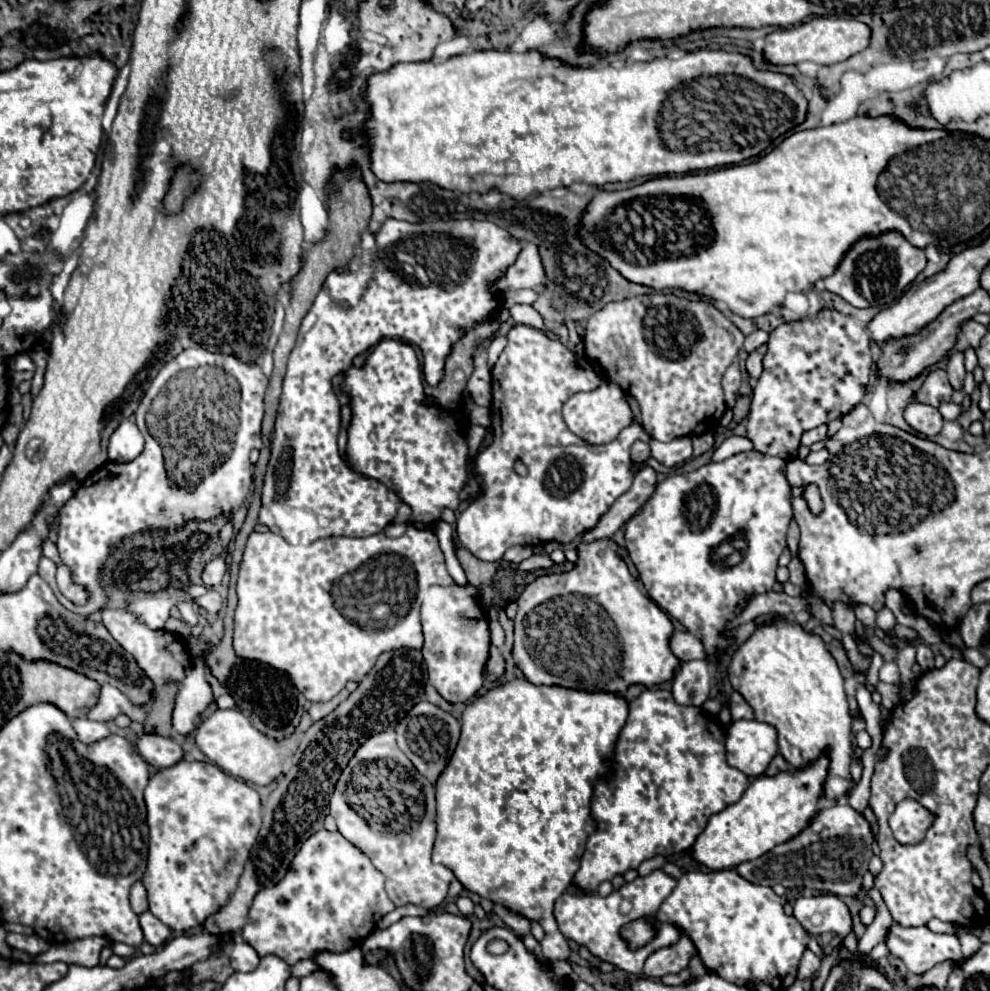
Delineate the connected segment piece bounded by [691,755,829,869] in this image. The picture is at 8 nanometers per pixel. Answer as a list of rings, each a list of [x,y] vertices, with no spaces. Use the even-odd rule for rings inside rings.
[[[821,755],[801,771],[779,773],[775,777],[761,775],[753,779],[743,797],[737,803],[727,805],[723,811],[715,813],[707,827],[699,833],[691,847],[691,857],[709,869],[733,869],[739,863],[761,857],[775,845],[791,839],[813,819],[817,813],[817,801],[821,797],[823,781],[827,775],[829,759]]]

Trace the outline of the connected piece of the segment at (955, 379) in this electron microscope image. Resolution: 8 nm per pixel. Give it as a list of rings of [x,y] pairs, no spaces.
[[[953,353],[949,357],[947,365],[947,375],[949,383],[955,391],[963,391],[963,379],[965,379],[965,367],[963,367],[963,353]]]

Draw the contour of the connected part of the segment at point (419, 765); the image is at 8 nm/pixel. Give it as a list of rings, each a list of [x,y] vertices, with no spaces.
[[[421,701],[395,727],[395,733],[397,733],[399,749],[411,759],[415,769],[423,777],[427,777],[431,783],[435,783],[437,775],[441,775],[441,771],[445,769],[445,765],[451,759],[455,745],[459,741],[459,721],[451,713],[439,709],[437,705],[433,705],[429,701]]]

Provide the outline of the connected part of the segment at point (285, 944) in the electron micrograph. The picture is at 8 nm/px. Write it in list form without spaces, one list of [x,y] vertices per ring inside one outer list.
[[[319,829],[301,845],[289,863],[285,877],[277,885],[261,889],[259,895],[255,895],[241,937],[257,951],[257,955],[277,955],[285,963],[295,965],[297,961],[311,959],[321,951],[341,953],[353,949],[375,929],[377,917],[381,919],[393,909],[395,905],[385,893],[385,877],[373,867],[369,857],[351,841],[347,841],[339,831],[331,833],[327,829]]]

